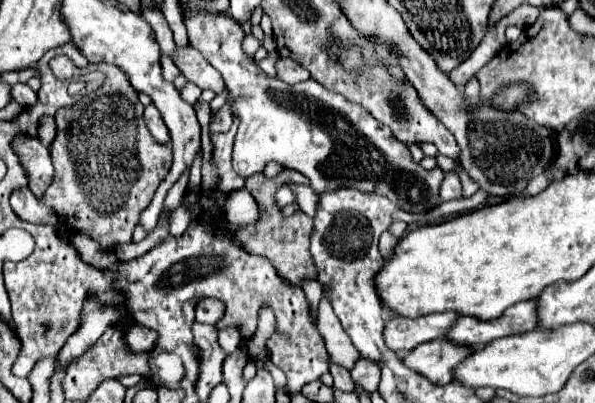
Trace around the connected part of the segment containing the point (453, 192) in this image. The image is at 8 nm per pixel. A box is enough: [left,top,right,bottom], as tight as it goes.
[439,171,461,201]

